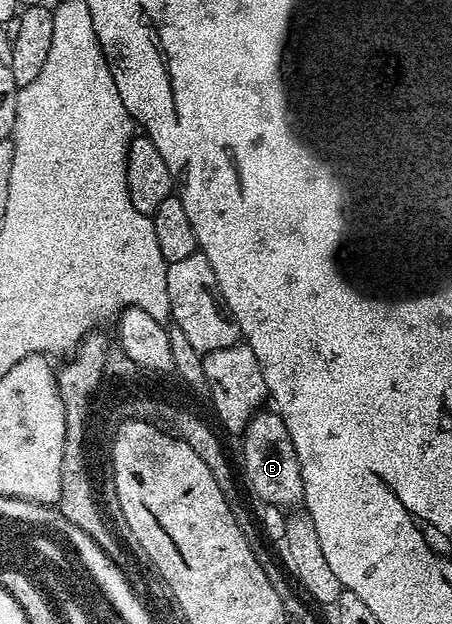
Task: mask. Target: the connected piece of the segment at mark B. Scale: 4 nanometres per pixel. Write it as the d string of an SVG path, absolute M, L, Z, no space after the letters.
M263 409L253 415L248 425L240 433L242 439L242 467L246 470L246 483L266 503L274 507L294 507L303 502L304 485L300 477L300 461L296 457L296 449L292 445L292 437L284 425L284 421L273 410Z

